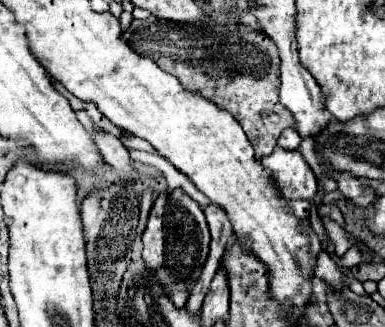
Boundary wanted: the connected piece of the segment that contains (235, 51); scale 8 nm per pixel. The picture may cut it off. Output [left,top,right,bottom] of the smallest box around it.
[122,16,296,158]

